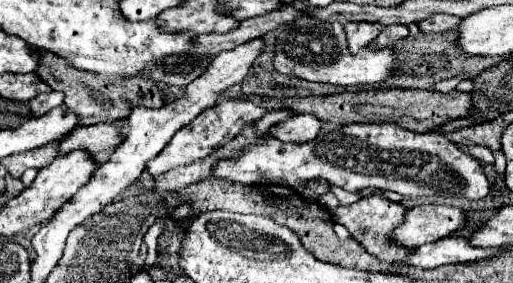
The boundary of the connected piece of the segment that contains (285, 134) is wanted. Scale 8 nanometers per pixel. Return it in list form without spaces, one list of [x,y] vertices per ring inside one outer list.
[[[307,113],[307,115],[295,115],[275,123],[271,127],[271,135],[285,143],[307,143],[319,135],[321,127],[323,123],[315,115]]]

